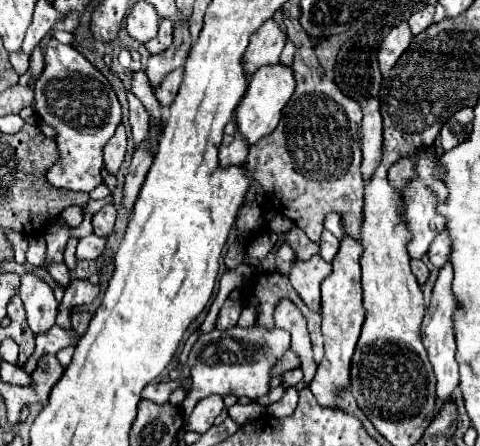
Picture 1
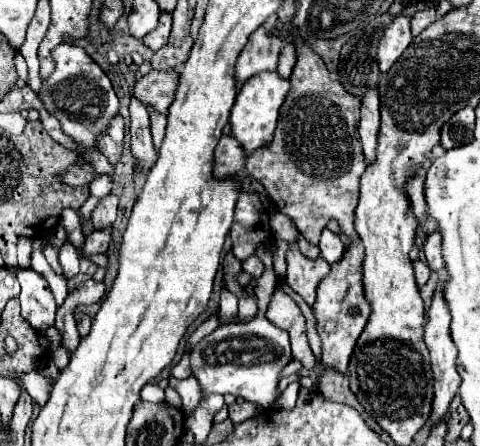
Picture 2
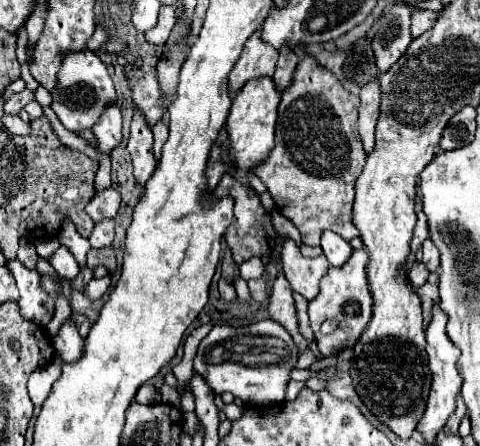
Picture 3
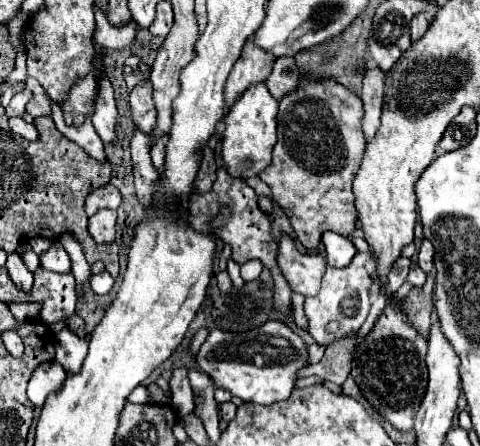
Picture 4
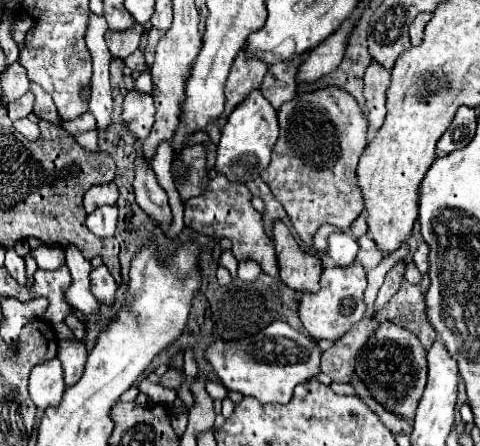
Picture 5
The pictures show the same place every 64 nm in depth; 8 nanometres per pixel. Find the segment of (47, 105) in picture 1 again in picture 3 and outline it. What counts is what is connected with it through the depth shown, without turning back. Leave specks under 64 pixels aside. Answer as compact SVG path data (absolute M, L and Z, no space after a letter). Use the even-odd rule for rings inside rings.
M90 50L68 52L68 56L64 56L64 64L60 66L58 84L50 92L50 96L52 96L50 108L56 112L56 116L64 124L64 128L74 134L78 134L80 130L86 130L86 128L90 130L96 124L96 120L100 120L104 110L116 102L116 92L114 92L106 66Z

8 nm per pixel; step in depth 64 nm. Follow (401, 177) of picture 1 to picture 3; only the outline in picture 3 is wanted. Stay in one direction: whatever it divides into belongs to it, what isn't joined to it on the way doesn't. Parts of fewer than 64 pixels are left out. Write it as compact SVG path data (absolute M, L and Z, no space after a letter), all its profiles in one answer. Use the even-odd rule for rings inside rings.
M416 195L415 202L417 223L414 228L413 238L410 244L411 253L416 253L416 251L421 247L424 240L426 240L426 238L429 238L427 217L422 210L423 205L420 195Z

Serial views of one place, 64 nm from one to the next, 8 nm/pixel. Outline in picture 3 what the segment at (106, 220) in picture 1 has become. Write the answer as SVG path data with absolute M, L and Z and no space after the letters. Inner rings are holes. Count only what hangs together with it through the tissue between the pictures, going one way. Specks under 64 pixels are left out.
M108 188L100 194L94 194L94 198L86 206L86 214L94 222L100 222L100 220L106 220L106 218L116 218L118 206L120 206L120 194L112 188Z

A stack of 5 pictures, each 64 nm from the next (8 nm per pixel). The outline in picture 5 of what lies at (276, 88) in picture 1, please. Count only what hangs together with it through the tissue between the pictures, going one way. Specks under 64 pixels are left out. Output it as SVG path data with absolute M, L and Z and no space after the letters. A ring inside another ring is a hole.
M262 90L250 92L246 100L242 100L234 112L228 116L222 138L218 144L218 158L216 158L216 172L226 174L232 182L248 182L262 174L262 170L270 164L270 154L278 138L278 120L274 106L264 98Z

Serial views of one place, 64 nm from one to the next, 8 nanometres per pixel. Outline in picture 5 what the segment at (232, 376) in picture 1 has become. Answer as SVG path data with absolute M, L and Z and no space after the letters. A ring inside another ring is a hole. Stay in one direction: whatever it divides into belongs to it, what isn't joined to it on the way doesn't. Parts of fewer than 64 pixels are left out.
M276 320L268 324L264 332L252 334L236 344L234 340L214 340L206 348L206 360L220 384L224 384L228 390L236 390L242 396L254 396L260 404L286 404L292 398L294 386L318 374L320 350L312 338L292 330L286 322Z

